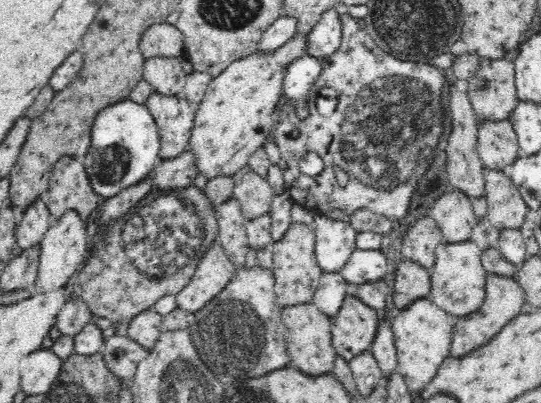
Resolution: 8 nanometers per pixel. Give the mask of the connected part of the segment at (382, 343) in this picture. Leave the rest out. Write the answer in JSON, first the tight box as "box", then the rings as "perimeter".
{"box":[369,317,398,383],"perimeter":[[[381,317],[376,338],[374,338],[369,351],[378,361],[379,369],[383,372],[383,383],[385,383],[390,378],[390,374],[394,374],[396,371],[398,359],[396,358],[396,347],[391,324]]]}

